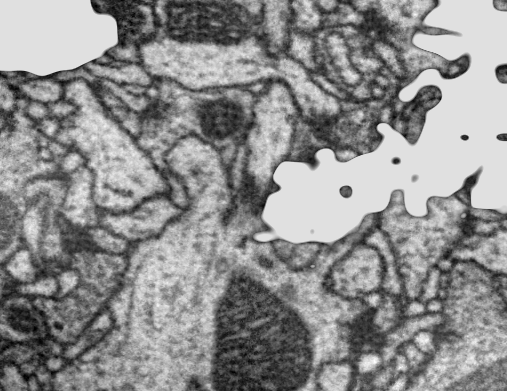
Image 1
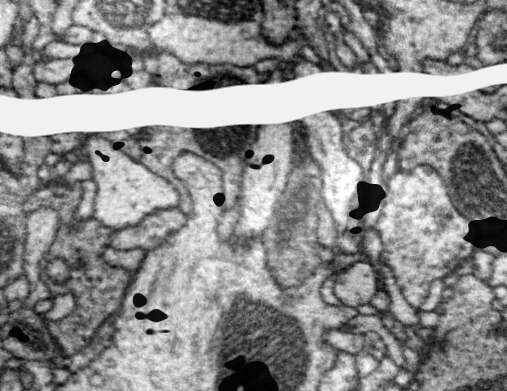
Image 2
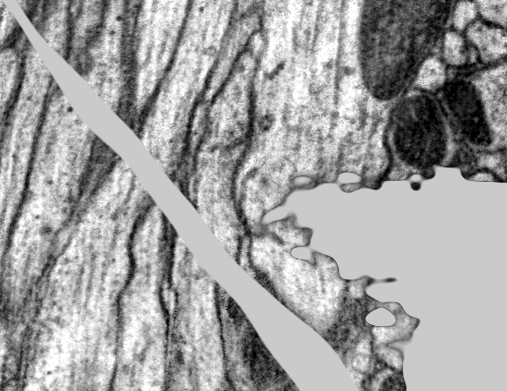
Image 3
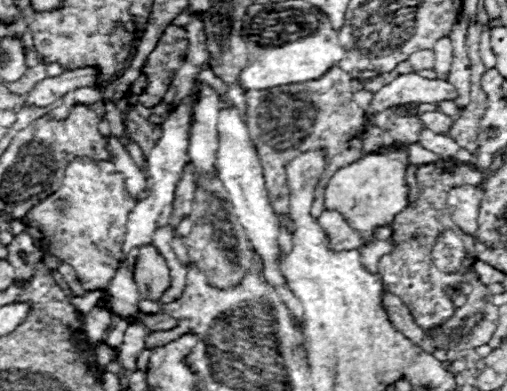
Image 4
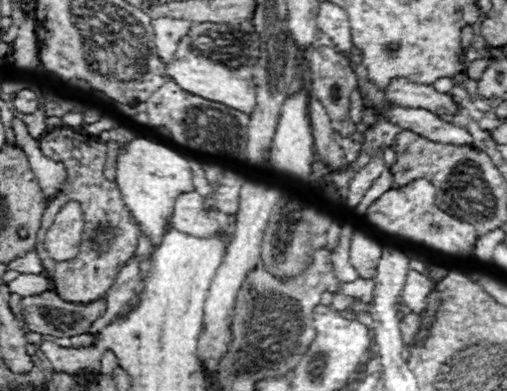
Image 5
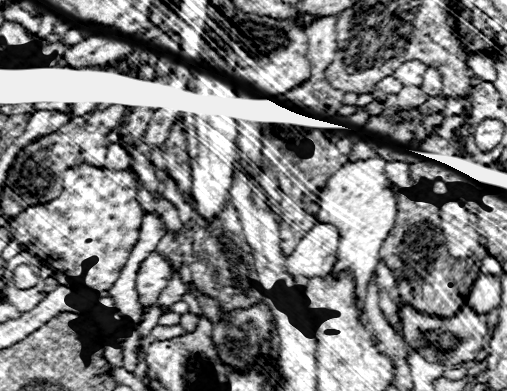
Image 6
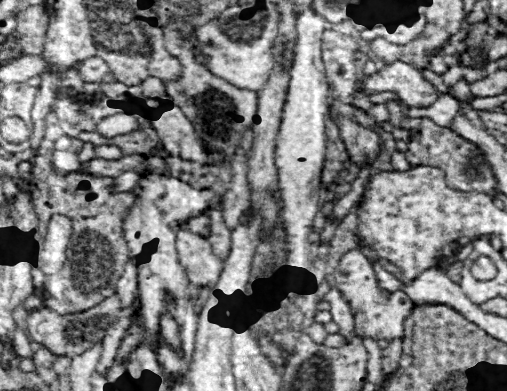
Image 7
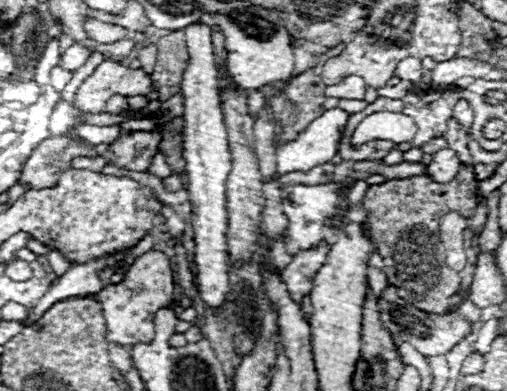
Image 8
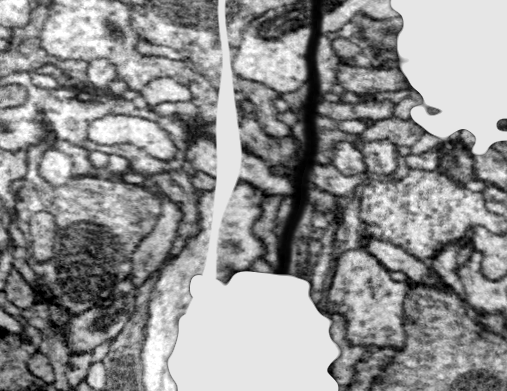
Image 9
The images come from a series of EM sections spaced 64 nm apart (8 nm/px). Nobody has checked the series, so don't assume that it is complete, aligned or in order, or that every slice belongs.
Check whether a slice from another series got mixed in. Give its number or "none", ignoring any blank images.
3

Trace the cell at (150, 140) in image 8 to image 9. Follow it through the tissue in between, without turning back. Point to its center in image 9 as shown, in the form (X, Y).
(380, 156)

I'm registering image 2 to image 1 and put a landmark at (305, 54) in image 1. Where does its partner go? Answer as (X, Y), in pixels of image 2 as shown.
(305, 31)

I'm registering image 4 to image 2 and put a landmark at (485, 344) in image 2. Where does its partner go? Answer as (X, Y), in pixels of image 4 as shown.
(21, 330)

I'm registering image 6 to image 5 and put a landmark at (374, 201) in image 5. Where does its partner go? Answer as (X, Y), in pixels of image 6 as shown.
(125, 173)

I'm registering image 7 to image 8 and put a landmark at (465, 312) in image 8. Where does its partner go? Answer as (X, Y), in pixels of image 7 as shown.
(41, 312)

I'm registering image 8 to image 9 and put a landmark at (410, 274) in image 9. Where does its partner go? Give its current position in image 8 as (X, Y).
(96, 275)

